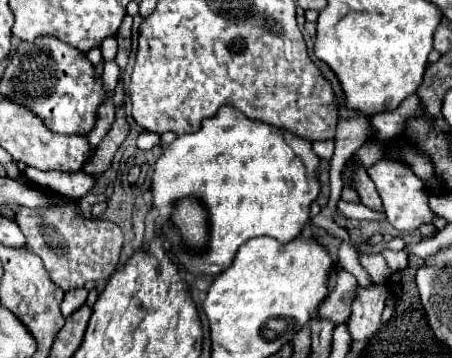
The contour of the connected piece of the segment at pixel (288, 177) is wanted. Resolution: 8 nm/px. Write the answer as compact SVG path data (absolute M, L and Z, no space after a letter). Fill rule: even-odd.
M222 106L216 112L216 116L202 122L202 128L198 132L194 132L192 136L178 136L170 146L164 148L164 154L156 160L150 182L152 206L158 210L154 224L160 232L168 236L170 252L188 272L216 276L232 264L240 244L244 244L250 238L270 236L284 244L300 236L302 228L308 224L310 204L320 192L316 166L318 166L318 156L312 152L312 142L292 136L290 132L280 132L280 128L272 128L270 124L250 120L244 114L236 112L236 108ZM182 198L198 200L208 212L210 236L208 244L200 252L190 250L180 240L176 226L172 224L174 206Z

